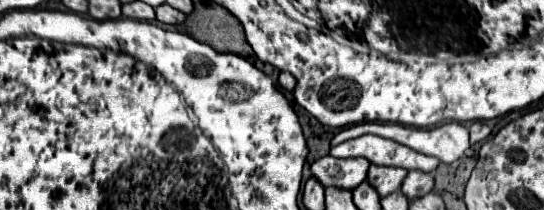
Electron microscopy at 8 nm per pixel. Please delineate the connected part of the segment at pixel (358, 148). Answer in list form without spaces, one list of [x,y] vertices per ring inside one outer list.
[[[362,135],[350,141],[344,141],[330,149],[332,157],[366,157],[374,165],[388,165],[388,167],[404,167],[408,171],[420,169],[432,173],[438,167],[438,159],[418,153],[406,145],[394,143],[390,139],[378,135]]]

